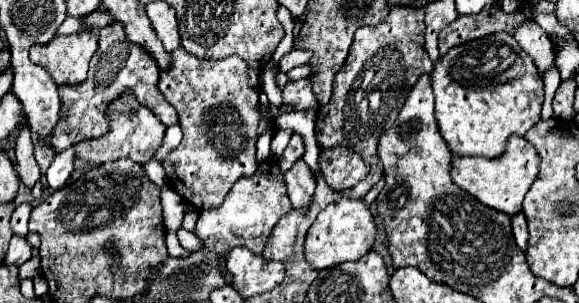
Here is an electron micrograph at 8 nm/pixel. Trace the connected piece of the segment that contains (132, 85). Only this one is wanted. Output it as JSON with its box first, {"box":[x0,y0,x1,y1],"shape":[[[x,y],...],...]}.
{"box":[51,22,177,152],"shape":[[[113,22],[111,26],[99,30],[99,48],[95,52],[95,58],[91,58],[91,72],[85,82],[69,86],[63,84],[59,86],[61,94],[61,118],[53,130],[51,142],[53,146],[63,152],[65,148],[73,146],[75,142],[87,140],[87,138],[97,138],[107,132],[107,120],[105,120],[105,110],[107,104],[117,98],[119,94],[133,90],[135,96],[139,98],[141,104],[153,110],[153,114],[165,124],[173,126],[177,124],[177,114],[175,108],[163,98],[163,94],[157,90],[157,78],[159,78],[159,66],[143,46],[133,46],[133,42],[127,42],[127,34],[119,22]]]}

